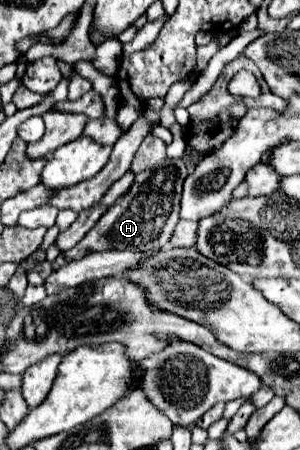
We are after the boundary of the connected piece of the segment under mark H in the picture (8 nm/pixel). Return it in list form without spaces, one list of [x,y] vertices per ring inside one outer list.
[[[166,159],[160,169],[146,169],[134,177],[128,193],[118,197],[118,201],[100,217],[94,229],[70,251],[66,251],[68,261],[82,259],[88,251],[106,251],[106,249],[134,249],[134,251],[152,251],[162,249],[178,223],[182,183],[186,179],[186,163],[182,159]]]

